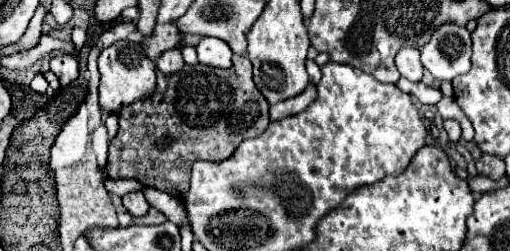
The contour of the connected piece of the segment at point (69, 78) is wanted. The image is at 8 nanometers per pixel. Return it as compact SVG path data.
M65 53L55 55L51 59L49 67L57 75L61 85L69 85L79 77L79 65L77 65L77 59L73 55L65 55Z

